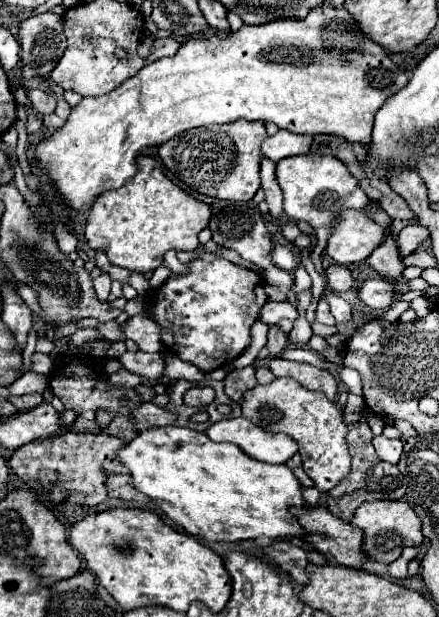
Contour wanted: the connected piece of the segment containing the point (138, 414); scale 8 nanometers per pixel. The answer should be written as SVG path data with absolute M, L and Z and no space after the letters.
M142 403L134 413L132 413L132 419L134 419L134 429L140 433L140 431L146 431L150 427L164 427L164 425L172 425L176 415L170 413L170 411L164 411L162 407L154 405L154 403Z

